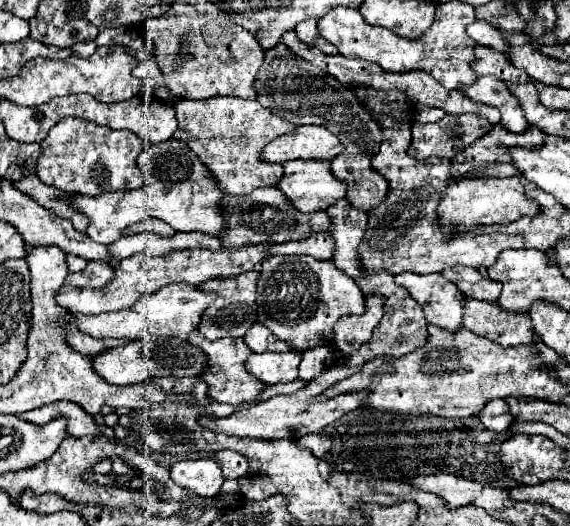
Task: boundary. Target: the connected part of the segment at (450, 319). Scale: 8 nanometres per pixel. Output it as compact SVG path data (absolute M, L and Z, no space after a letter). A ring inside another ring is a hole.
M398 274L396 284L404 286L414 300L422 306L426 320L444 330L458 330L462 326L464 296L440 274Z

